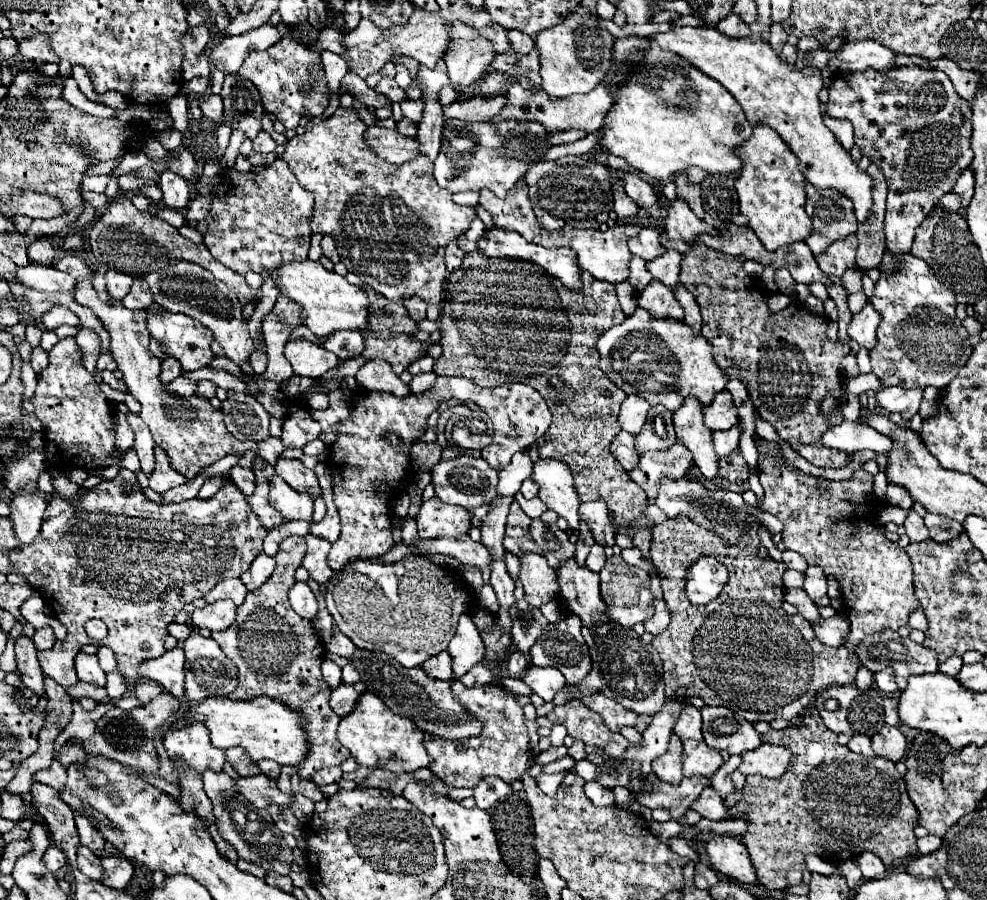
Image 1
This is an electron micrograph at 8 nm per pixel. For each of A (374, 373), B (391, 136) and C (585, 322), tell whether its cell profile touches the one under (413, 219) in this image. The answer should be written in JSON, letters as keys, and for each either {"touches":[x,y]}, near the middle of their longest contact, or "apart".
{"A":"apart","B":{"touches":[383,159]},"C":{"touches":[444,288]}}

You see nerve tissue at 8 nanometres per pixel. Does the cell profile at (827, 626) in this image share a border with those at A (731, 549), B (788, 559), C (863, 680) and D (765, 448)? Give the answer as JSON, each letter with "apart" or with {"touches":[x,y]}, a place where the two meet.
{"A":{"touches":[821,641]},"B":"apart","C":"apart","D":{"touches":[848,627]}}

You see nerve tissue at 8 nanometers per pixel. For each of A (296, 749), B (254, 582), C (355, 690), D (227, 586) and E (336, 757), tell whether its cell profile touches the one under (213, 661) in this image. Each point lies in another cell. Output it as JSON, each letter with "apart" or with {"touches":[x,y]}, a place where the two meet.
{"A":{"touches":[215,696]},"B":"apart","C":"apart","D":"apart","E":{"touches":[230,659]}}

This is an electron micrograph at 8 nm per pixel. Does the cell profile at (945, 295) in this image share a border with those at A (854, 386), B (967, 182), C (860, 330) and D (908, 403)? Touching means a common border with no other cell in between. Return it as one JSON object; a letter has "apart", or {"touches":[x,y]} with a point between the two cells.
{"A":{"touches":[877,375]},"B":"apart","C":{"touches":[877,325]},"D":{"touches":[905,388]}}

